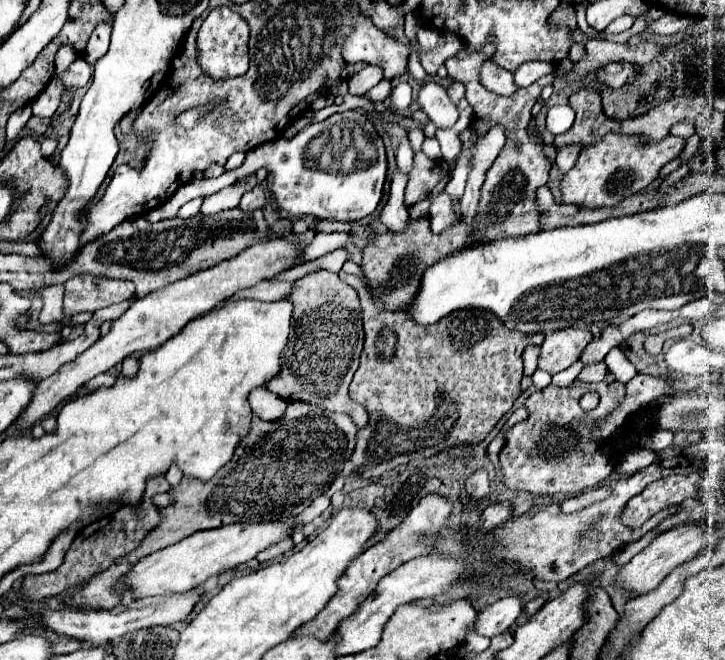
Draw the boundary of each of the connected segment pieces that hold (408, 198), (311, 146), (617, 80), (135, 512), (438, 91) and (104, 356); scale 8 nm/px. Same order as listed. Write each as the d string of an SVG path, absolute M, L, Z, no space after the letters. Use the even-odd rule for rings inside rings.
M422 152L414 154L414 168L408 176L408 186L405 188L404 202L410 207L420 201L423 201L430 190L440 180L440 166L438 162L430 160Z
M350 110L350 112L342 112L342 114L332 114L330 118L326 118L324 122L314 122L314 124L308 124L298 136L294 136L292 140L286 140L286 138L276 138L276 142L270 142L270 144L264 144L256 150L250 150L246 154L246 162L244 162L234 172L226 172L218 178L206 178L206 180L192 180L188 184L184 184L164 206L158 206L154 210L150 210L146 214L146 220L148 222L160 222L160 220L166 220L166 218L174 218L178 214L178 208L182 204L186 204L188 200L194 200L194 198L204 198L204 196L210 196L210 194L216 194L218 190L222 190L224 186L232 184L232 182L247 176L248 174L255 173L258 169L265 167L270 170L270 174L274 176L274 182L272 182L272 196L278 204L280 210L284 210L286 214L290 216L304 216L304 214L310 214L314 218L322 218L322 220L338 220L338 222L354 222L354 220L362 220L366 216L370 216L376 208L378 208L378 202L382 198L382 188L384 188L384 180L386 180L386 152L384 152L384 144L382 144L382 138L378 136L374 124L362 114L362 110ZM340 148L344 148L344 154L348 154L350 158L348 160L358 160L360 158L360 169L351 171L349 174L340 174L342 170L342 158L344 154L340 152Z
M624 62L624 66L606 66L602 68L602 72L596 72L596 82L602 82L610 88L622 88L626 84L626 80L632 76L634 64Z
M166 474L160 476L152 476L146 482L146 492L144 498L140 502L140 506L132 508L132 506L124 506L118 508L114 514L108 514L92 524L88 524L86 528L82 528L76 536L76 540L72 542L62 566L54 572L48 574L40 574L40 576L24 576L24 586L22 586L22 594L30 596L32 600L42 600L46 596L56 596L62 594L64 590L68 590L70 586L76 584L84 584L88 582L94 574L106 570L116 558L132 552L134 548L140 546L142 538L152 530L152 526L156 526L162 518L160 518L160 510L152 504L152 496L158 492L168 492L170 484L166 480Z
M426 82L418 92L418 106L438 128L452 128L458 120L458 110L450 102L446 90L438 82Z
M268 240L268 242L258 242L246 250L242 250L238 256L222 260L220 264L200 270L192 276L186 276L182 280L176 280L160 290L154 290L152 294L144 298L136 298L134 304L118 318L112 322L112 328L106 336L100 336L92 348L88 348L84 354L80 354L76 360L64 364L56 374L50 378L42 380L28 404L28 408L22 410L22 414L16 420L18 432L30 430L36 422L40 422L46 414L50 414L60 402L70 398L82 384L92 380L94 376L108 372L112 366L122 362L126 356L140 354L152 348L162 346L168 338L176 336L190 320L196 316L212 310L216 304L228 300L232 294L238 290L250 288L258 284L260 280L272 280L276 274L288 270L288 266L302 256L302 248L296 244L290 244L286 240Z

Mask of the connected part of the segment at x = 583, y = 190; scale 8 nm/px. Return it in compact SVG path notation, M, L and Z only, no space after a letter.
M610 132L608 136L604 136L604 140L584 146L574 168L562 174L562 180L560 180L562 204L576 204L584 208L616 206L624 198L650 186L660 176L662 166L674 160L684 148L684 140L676 136L666 136L660 142L646 142L646 144L638 140L644 140L644 138Z

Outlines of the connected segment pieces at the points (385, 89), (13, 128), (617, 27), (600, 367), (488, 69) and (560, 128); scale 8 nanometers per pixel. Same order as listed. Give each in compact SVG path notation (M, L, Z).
M382 80L378 86L374 86L372 90L368 90L368 98L372 100L372 102L384 102L386 100L386 96L390 94L390 90L392 90L392 84L390 84L390 80Z
M24 106L24 108L16 110L10 116L10 120L8 120L8 140L12 140L14 136L20 134L20 130L26 126L26 122L30 120L30 116L32 116L32 108L30 106Z
M622 16L622 18L616 18L608 28L606 28L606 32L612 32L612 34L618 34L618 32L624 32L624 30L628 30L630 26L634 24L634 18L632 16Z
M598 362L596 364L592 364L592 366L586 366L586 368L578 374L578 378L576 378L576 380L588 383L606 382L611 384L615 381L615 376L608 371L604 362Z
M486 60L480 68L480 82L486 90L502 94L502 96L512 96L518 88L514 86L514 76L508 70L500 70L492 60Z
M564 104L564 106L554 106L548 110L546 116L546 128L556 136L556 134L564 134L566 130L570 130L574 122L574 110Z

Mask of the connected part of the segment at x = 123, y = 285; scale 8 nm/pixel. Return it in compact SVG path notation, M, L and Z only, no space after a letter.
M92 274L74 276L66 284L64 294L64 316L74 316L78 312L94 312L98 308L124 302L134 296L134 286L128 280L96 278Z

